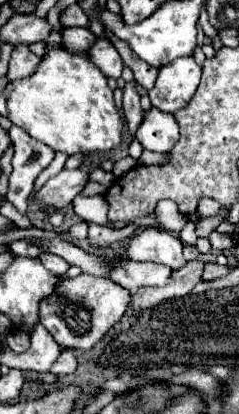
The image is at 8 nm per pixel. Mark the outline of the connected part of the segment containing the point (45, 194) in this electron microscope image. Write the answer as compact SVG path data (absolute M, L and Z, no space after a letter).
M63 169L59 175L49 179L43 189L37 191L37 203L49 209L63 209L67 207L75 195L83 191L89 181L89 173L81 169Z

